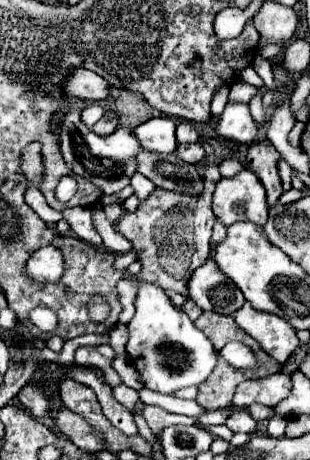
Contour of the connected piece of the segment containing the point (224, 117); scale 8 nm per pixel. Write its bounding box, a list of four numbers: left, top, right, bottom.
[215,102,255,144]

